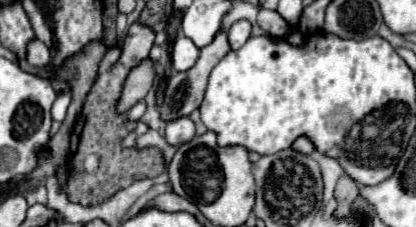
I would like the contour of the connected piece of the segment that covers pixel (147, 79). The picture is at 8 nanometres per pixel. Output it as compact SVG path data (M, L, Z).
M147 57L135 69L131 69L131 73L125 81L117 111L127 113L137 101L141 101L147 95L147 91L151 89L153 79L155 79L155 63Z

